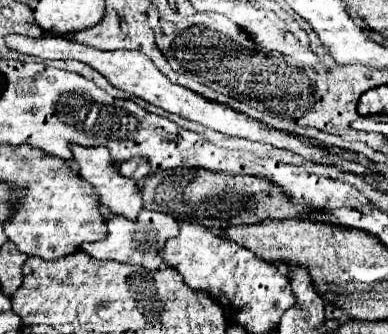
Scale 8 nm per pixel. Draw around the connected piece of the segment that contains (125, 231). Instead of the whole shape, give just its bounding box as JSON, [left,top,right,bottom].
[84,210,178,270]

